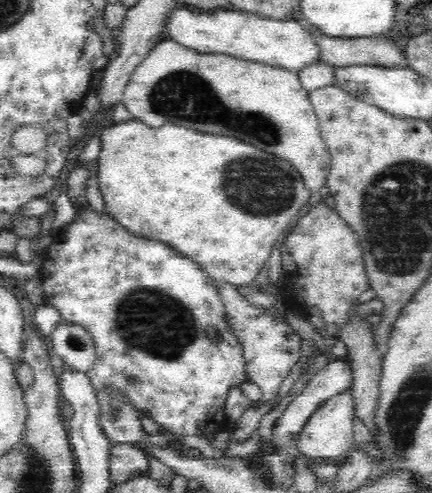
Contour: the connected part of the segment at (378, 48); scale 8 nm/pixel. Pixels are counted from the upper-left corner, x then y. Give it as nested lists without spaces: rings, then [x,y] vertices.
[[[309,27],[308,32],[318,44],[318,61],[335,67],[348,67],[352,64],[376,64],[386,67],[406,67],[406,56],[398,48],[396,43],[392,43],[385,36],[368,36],[367,38],[333,38],[324,35],[316,27]]]

